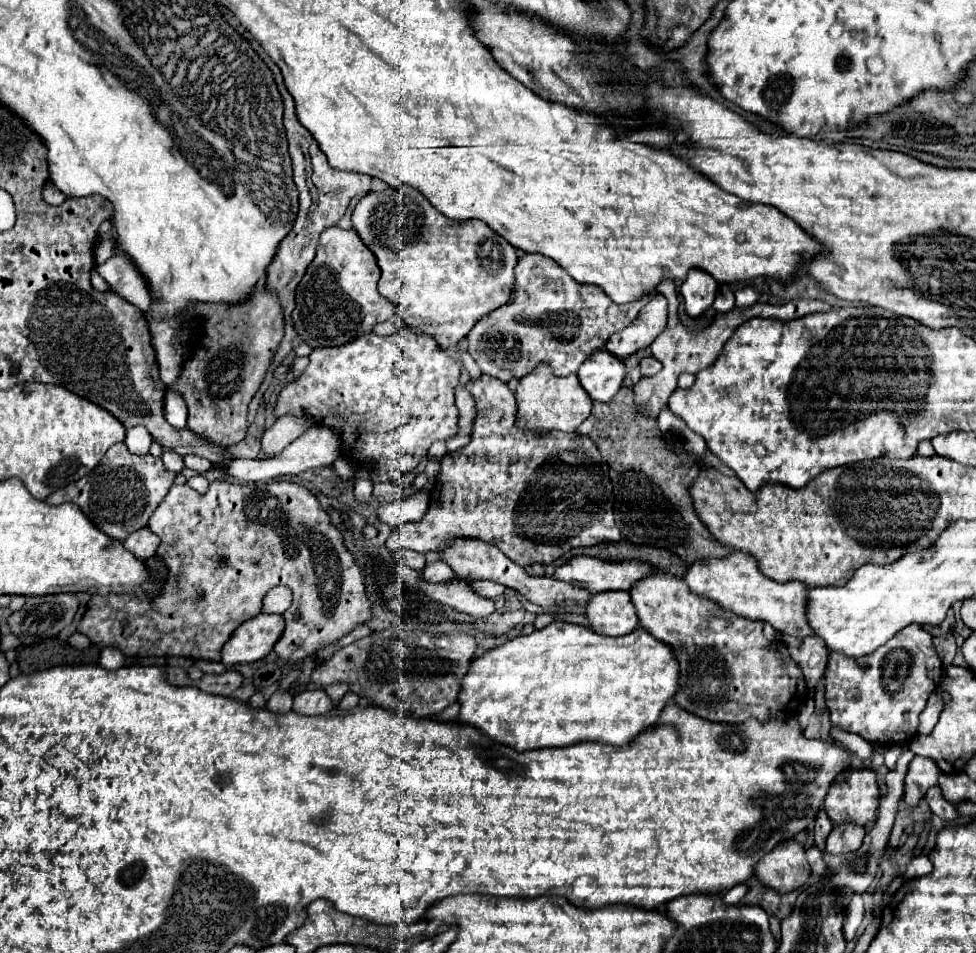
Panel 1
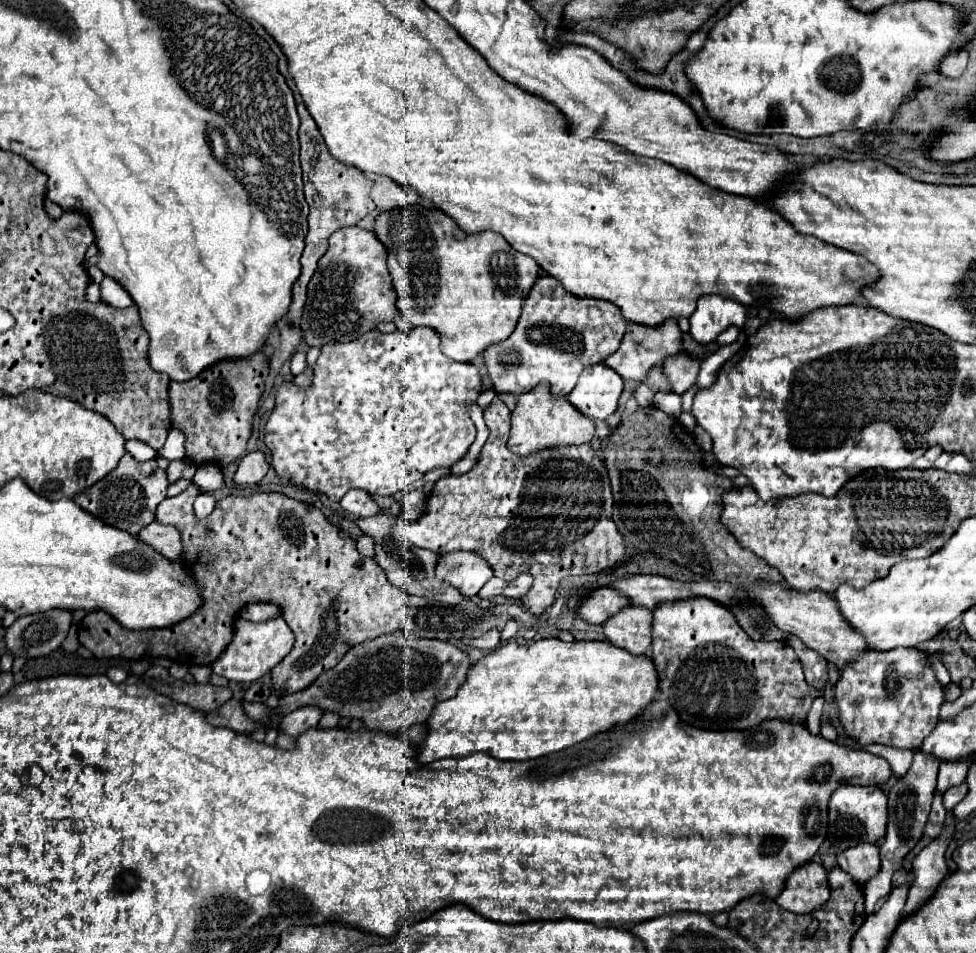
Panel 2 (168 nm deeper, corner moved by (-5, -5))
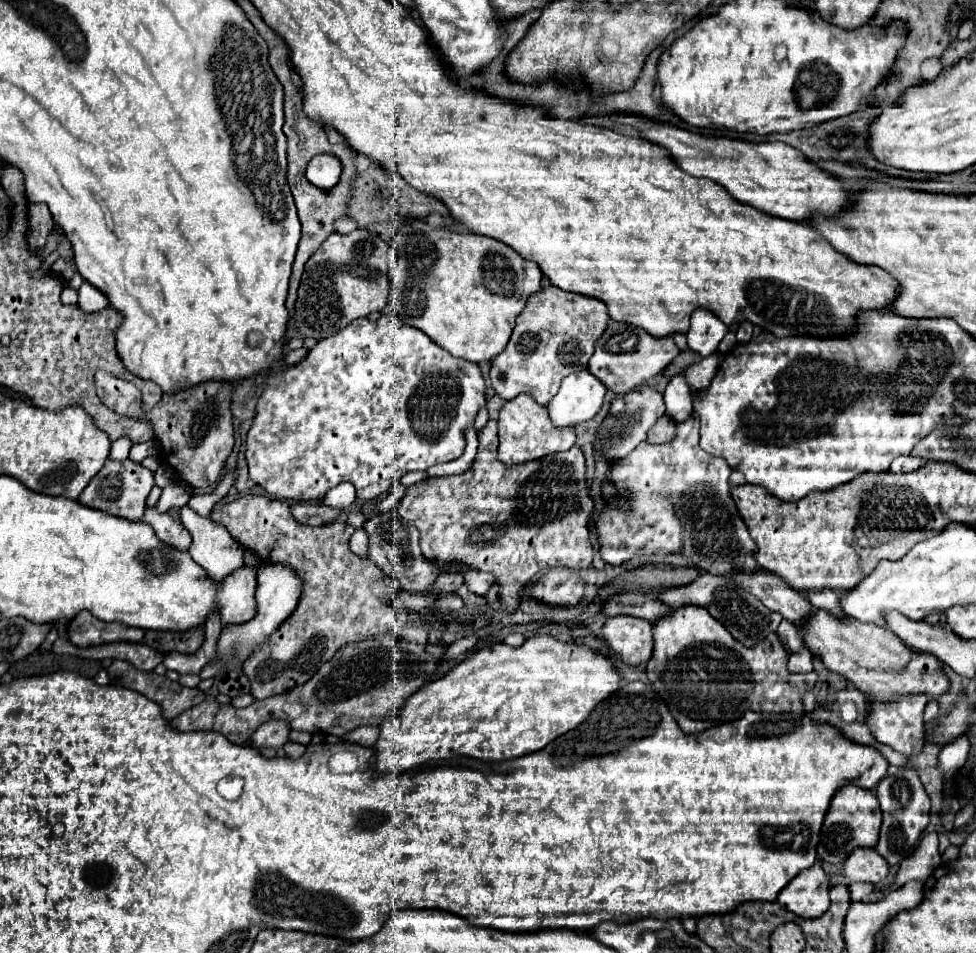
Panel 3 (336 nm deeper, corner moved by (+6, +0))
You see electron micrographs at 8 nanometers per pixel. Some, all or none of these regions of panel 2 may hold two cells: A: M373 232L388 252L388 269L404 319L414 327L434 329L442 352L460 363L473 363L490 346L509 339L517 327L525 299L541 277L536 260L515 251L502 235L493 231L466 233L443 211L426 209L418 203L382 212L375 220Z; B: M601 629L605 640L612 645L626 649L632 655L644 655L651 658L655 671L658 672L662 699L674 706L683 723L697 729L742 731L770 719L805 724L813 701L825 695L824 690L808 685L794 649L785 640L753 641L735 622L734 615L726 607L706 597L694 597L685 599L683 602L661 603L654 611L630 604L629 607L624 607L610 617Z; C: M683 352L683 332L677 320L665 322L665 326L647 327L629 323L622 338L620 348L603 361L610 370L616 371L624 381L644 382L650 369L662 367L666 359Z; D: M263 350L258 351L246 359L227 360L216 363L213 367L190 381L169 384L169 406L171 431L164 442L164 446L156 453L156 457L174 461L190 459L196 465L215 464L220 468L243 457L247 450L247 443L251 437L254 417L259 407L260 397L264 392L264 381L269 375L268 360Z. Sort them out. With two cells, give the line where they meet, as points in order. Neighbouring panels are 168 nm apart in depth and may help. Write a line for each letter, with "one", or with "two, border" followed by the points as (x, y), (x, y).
A: one
B: two, border (653, 611), (651, 634), (650, 656)
C: one
D: two, border (172, 427), (175, 426), (182, 432), (186, 457)

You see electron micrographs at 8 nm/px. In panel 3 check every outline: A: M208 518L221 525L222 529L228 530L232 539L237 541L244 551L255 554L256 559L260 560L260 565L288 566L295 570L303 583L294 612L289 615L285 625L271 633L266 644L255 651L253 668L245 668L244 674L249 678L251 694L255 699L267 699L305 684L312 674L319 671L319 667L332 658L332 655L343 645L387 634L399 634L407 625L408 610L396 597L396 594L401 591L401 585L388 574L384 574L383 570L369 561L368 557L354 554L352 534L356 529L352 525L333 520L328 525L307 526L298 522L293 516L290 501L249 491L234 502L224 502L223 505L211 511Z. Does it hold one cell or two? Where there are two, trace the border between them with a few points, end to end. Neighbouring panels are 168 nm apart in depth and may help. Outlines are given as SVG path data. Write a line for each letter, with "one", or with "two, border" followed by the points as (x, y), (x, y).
A: one

